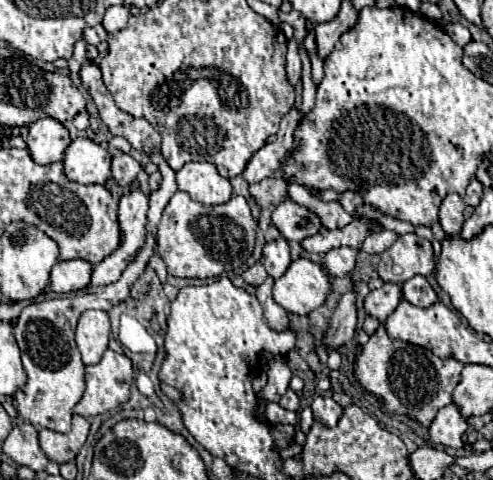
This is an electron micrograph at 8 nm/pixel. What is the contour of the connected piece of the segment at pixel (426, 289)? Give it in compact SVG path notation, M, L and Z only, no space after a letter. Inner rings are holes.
M414 276L412 280L408 280L402 286L402 294L404 294L404 300L408 300L418 308L430 308L434 302L438 302L434 288L428 284L424 276Z

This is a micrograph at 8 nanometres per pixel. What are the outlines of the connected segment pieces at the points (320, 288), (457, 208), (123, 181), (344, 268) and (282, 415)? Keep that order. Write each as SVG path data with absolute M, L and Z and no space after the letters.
M298 258L286 274L274 282L274 300L288 312L308 316L312 310L324 304L330 294L330 278L322 272L320 264Z
M448 194L444 200L442 200L442 206L440 206L440 224L444 228L444 232L450 236L450 234L460 234L462 230L462 224L464 224L464 212L466 204L464 200L458 196L458 194Z
M118 152L112 158L112 178L120 184L120 186L130 186L136 180L136 174L142 170L142 166L128 154Z
M334 248L324 256L324 260L326 260L330 276L342 278L342 276L348 276L354 270L356 250L352 250L352 248Z
M268 402L265 405L265 417L270 423L281 423L284 425L297 425L298 415L296 412L291 412L283 409L278 403Z

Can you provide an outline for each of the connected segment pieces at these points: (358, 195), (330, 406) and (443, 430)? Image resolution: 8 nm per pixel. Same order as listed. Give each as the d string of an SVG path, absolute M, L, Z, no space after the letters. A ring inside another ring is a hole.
M344 192L344 194L342 194L342 200L340 200L340 204L344 206L344 210L346 210L348 214L352 214L352 216L354 216L356 206L362 204L362 202L364 202L364 200L362 200L362 192Z
M316 396L312 402L314 418L322 420L326 426L336 426L336 422L342 418L342 406L336 404L332 396Z
M450 402L440 408L434 422L430 424L430 438L434 444L444 444L450 448L464 448L462 436L468 430L468 420L462 416L458 404Z

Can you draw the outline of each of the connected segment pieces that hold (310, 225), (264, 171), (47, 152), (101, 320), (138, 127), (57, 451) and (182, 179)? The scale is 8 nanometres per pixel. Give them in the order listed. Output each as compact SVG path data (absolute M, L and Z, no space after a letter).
M282 200L272 212L272 224L286 240L304 240L322 230L320 218L292 200Z
M282 122L276 134L276 142L262 146L248 162L246 170L242 172L244 180L252 184L270 178L274 172L278 172L278 168L282 168L282 160L286 160L286 152L290 152L292 142L294 142L294 126Z
M42 118L28 128L28 150L32 160L38 164L52 164L62 160L66 148L70 146L70 134L64 124L54 118Z
M86 310L76 328L76 344L82 352L84 364L98 364L102 354L108 350L110 340L110 318L104 310Z
M86 60L86 64L80 70L80 76L82 76L82 84L86 86L86 90L90 92L90 96L98 106L98 114L102 122L108 126L108 130L114 136L124 136L132 144L132 148L146 154L160 148L160 134L154 130L154 126L148 120L134 118L128 112L122 112L114 104L114 98L110 96L102 80L100 68L94 62Z
M74 416L72 430L68 434L40 428L40 448L50 460L64 464L76 458L78 450L84 446L88 438L88 432L90 432L90 422L84 416Z
M188 162L176 172L178 190L190 194L194 202L216 206L232 198L230 180L222 178L210 162Z

